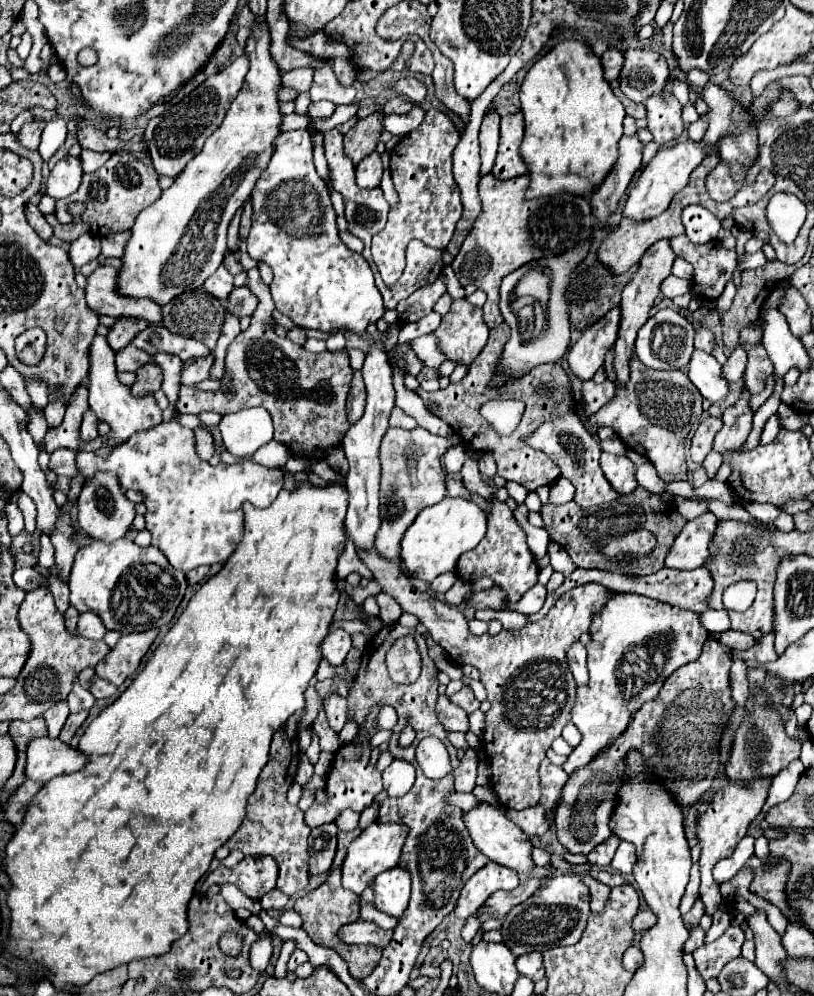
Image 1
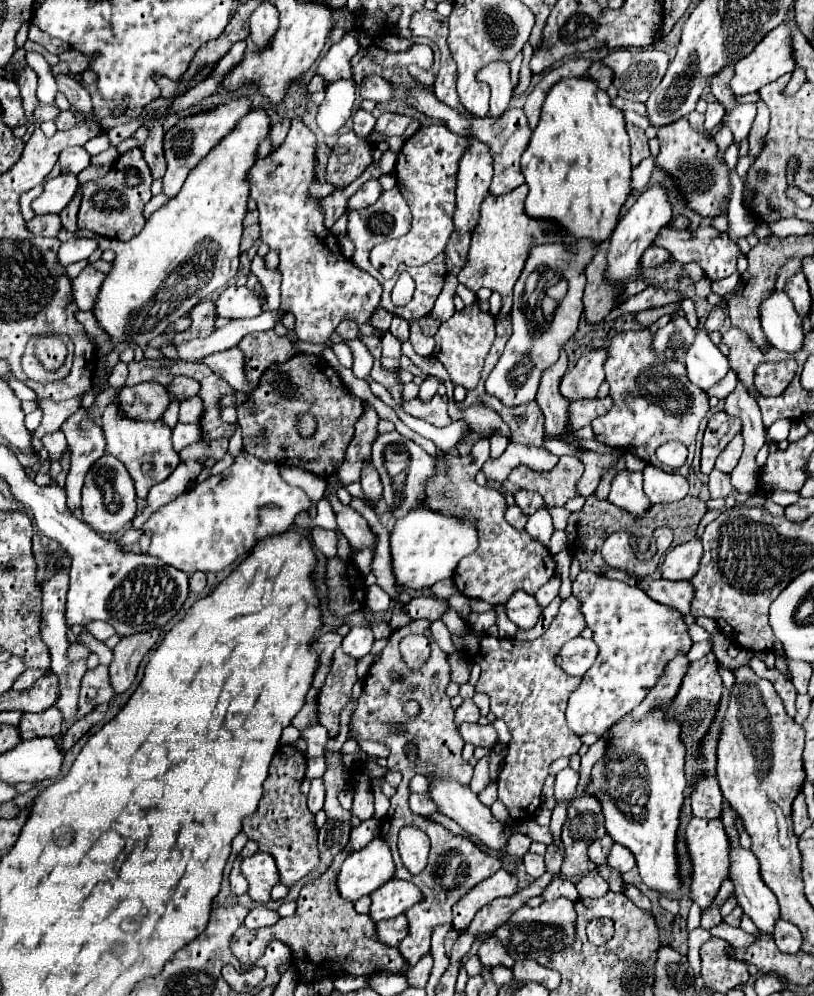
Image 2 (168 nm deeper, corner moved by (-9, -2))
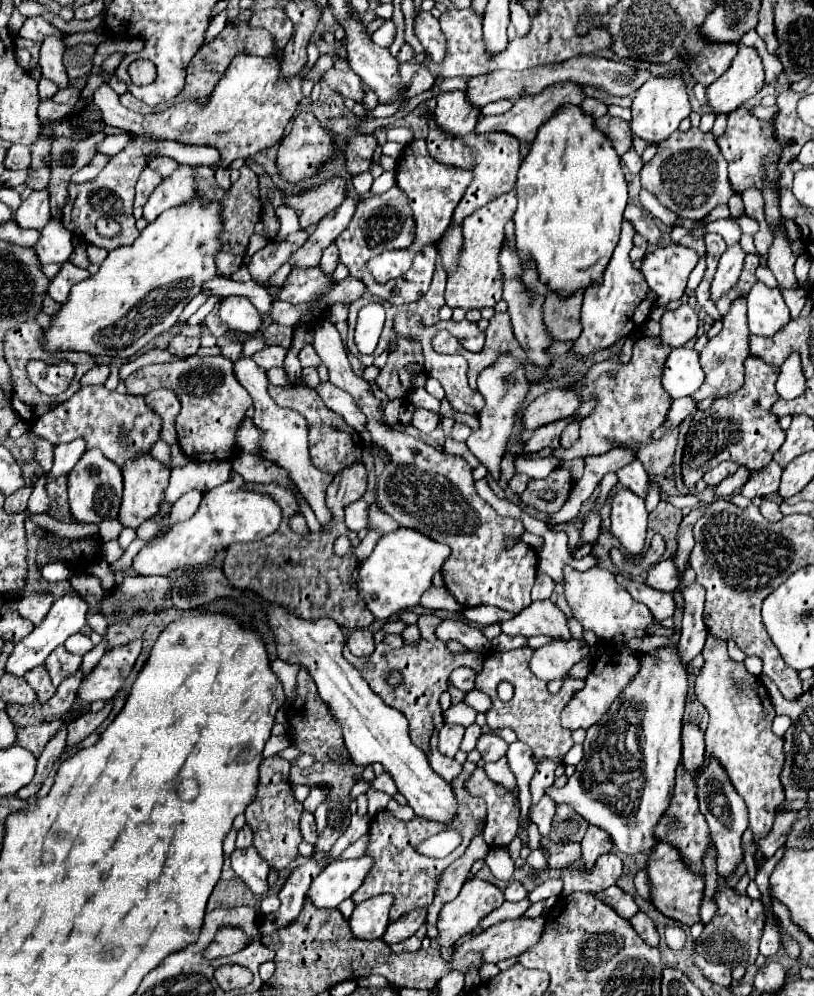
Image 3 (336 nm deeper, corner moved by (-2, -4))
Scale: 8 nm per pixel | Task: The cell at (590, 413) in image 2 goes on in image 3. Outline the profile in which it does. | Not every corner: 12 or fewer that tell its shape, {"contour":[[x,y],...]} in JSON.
{"contour":[[573,417],[535,429],[521,455],[557,449]]}

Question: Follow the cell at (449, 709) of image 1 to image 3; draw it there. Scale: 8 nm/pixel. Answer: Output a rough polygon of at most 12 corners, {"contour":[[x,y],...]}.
{"contour":[[481,735],[477,749],[483,761],[499,761],[507,743],[495,735]]}

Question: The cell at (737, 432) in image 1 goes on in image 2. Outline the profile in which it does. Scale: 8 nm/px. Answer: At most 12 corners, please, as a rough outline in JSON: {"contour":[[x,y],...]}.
{"contour":[[742,435],[718,455],[716,469],[730,473],[742,455]]}

